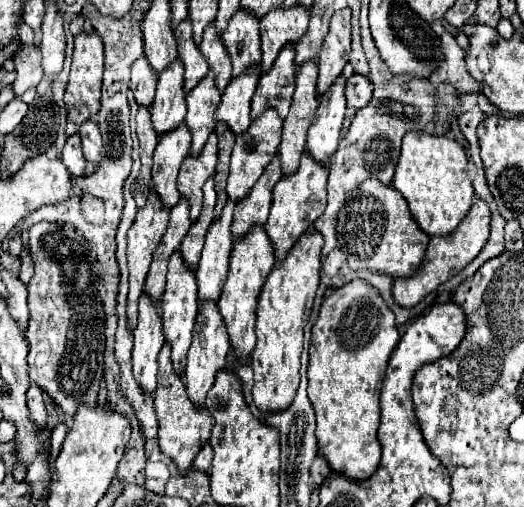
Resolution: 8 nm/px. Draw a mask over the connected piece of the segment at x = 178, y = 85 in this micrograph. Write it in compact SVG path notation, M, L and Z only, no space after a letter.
M179 58L159 74L155 100L151 106L151 122L157 134L167 134L183 124L187 112L183 92L183 64Z

